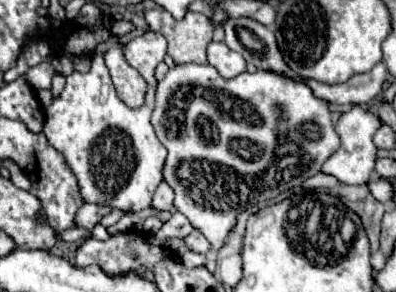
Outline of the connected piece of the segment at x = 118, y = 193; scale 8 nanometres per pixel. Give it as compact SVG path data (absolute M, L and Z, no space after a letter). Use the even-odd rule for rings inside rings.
M146 31L124 45L124 55L150 85L150 99L146 99L142 107L130 109L118 99L102 55L94 55L92 69L84 75L78 71L72 73L66 79L62 95L44 109L44 135L48 143L64 155L78 179L84 201L120 211L142 211L150 207L150 199L162 183L162 163L166 159L166 149L158 141L150 123L156 91L154 69L166 55L166 39L154 31Z

